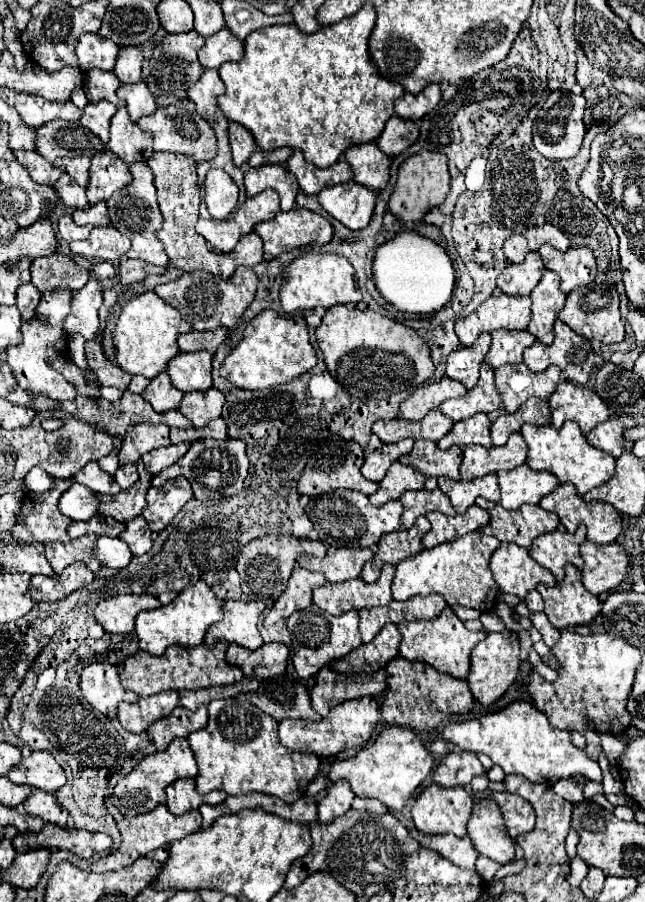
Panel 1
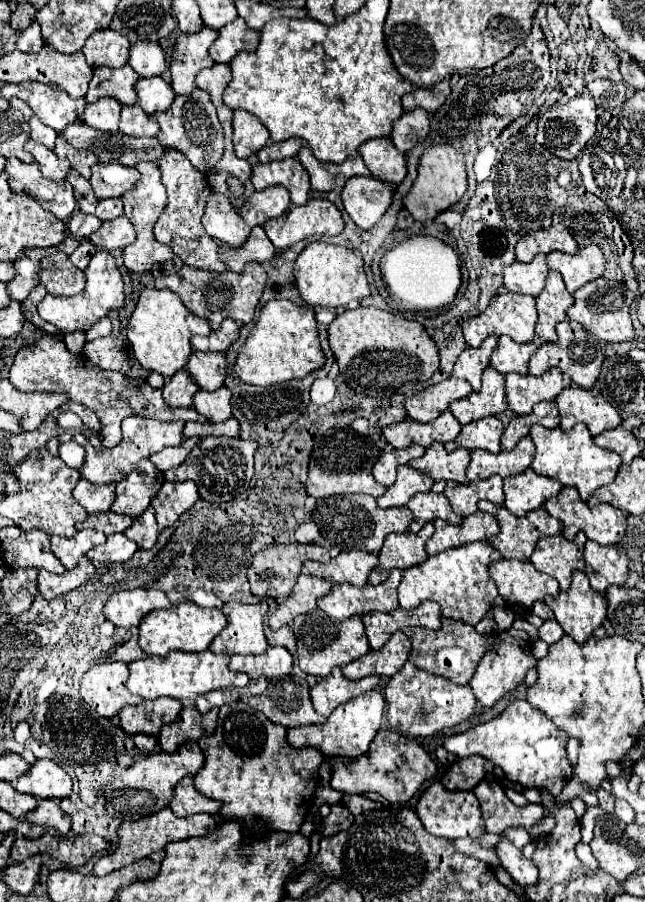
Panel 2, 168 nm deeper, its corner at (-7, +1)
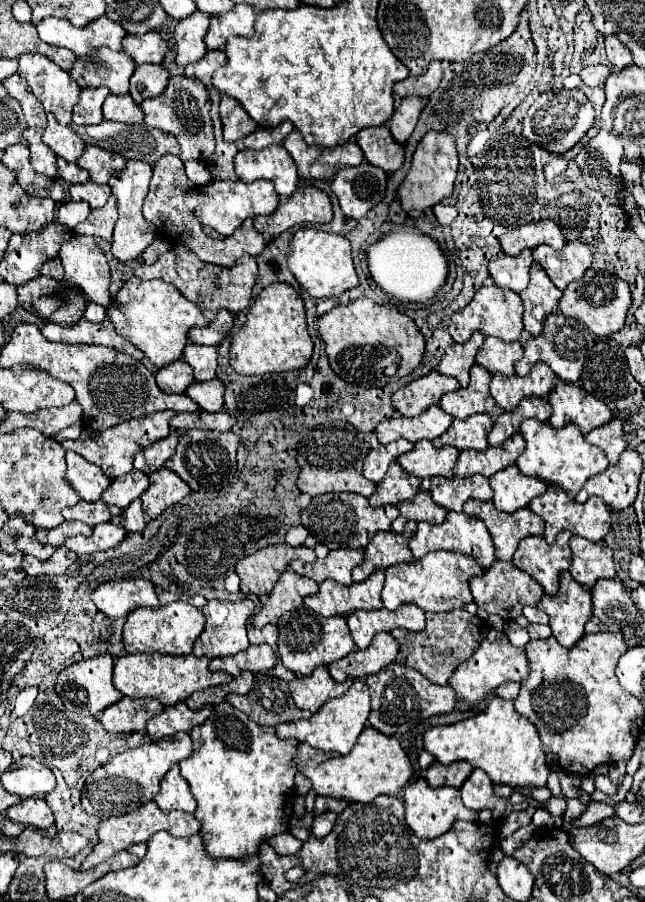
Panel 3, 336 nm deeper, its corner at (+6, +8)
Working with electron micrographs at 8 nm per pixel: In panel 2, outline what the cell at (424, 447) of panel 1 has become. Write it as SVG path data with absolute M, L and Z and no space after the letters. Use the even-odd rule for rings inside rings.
M433 443L429 449L425 449L425 455L419 459L413 459L409 467L429 475L433 481L457 481L467 483L465 469L469 465L469 451L467 449L455 449L453 453L447 453L443 443Z

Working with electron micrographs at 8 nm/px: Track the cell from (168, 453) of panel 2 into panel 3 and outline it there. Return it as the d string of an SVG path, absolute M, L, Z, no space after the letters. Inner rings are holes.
M172 430L164 440L146 446L146 448L144 448L142 452L138 452L138 456L134 458L134 468L142 470L142 472L146 472L146 474L152 474L152 472L156 472L158 468L162 468L164 462L174 454L180 436L182 436L182 430Z

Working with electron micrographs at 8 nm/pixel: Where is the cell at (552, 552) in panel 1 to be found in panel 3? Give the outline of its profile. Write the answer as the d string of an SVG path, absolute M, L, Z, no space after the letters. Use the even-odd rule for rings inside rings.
M564 530L556 536L554 544L548 544L542 536L530 536L520 540L512 562L538 580L546 594L558 592L558 574L568 570L572 564L572 552L568 548L572 532Z

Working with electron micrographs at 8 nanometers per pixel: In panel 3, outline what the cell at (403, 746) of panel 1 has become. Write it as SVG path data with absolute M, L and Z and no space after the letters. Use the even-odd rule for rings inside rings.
M364 728L358 744L350 754L342 756L338 752L314 750L308 744L298 746L298 768L312 780L312 790L318 796L330 796L350 802L370 802L380 794L396 796L412 778L414 768L394 736L386 736L376 728Z

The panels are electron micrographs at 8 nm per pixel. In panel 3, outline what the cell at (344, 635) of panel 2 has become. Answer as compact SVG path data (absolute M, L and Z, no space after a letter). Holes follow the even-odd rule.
M298 608L280 618L278 630L278 654L282 658L282 664L300 676L310 676L318 664L330 664L354 650L354 640L350 636L346 618L342 616L324 618L308 608Z

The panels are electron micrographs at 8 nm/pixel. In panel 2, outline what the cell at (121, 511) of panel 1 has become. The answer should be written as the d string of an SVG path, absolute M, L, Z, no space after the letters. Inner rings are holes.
M143 459L127 479L117 483L117 497L111 507L111 511L139 517L151 503L151 499L157 495L157 491L163 485L163 473L155 469L149 459Z

